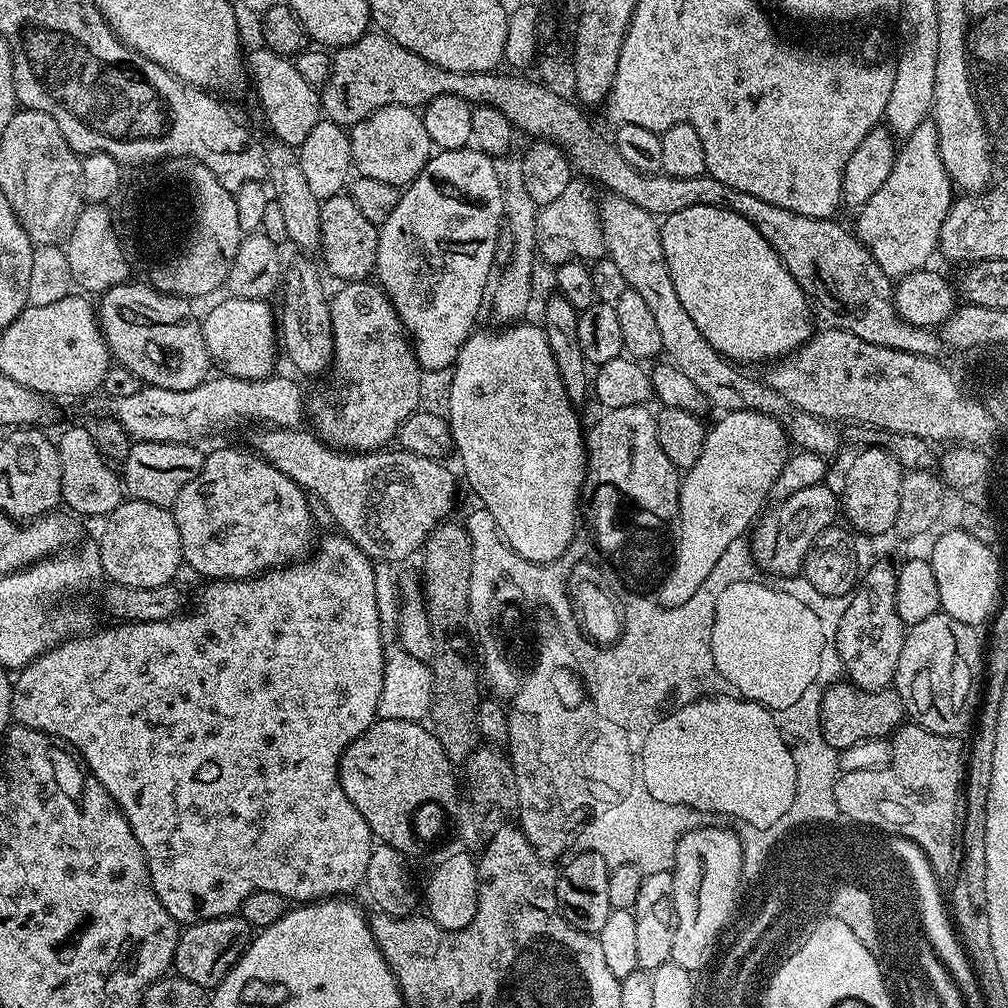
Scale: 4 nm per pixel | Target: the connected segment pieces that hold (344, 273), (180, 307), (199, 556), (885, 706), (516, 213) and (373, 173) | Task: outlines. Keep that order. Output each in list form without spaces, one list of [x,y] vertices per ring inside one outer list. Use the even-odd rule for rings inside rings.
[[[341,194],[338,196],[331,196],[330,198],[326,198],[325,200],[322,201],[321,205],[320,205],[320,247],[318,249],[319,255],[324,255],[324,264],[323,267],[326,269],[327,272],[327,268],[328,267],[328,272],[330,275],[332,276],[337,276],[338,279],[340,279],[340,282],[360,282],[363,281],[365,279],[364,276],[369,273],[371,273],[373,271],[373,269],[375,269],[376,267],[376,251],[378,250],[378,238],[380,237],[377,225],[375,224],[371,224],[370,221],[368,221],[365,217],[365,215],[363,215],[361,213],[361,211],[358,210],[358,206],[354,206],[354,202],[352,201],[352,197],[351,195],[348,194]]]
[[[125,282],[108,289],[98,300],[98,321],[100,333],[108,344],[108,351],[115,363],[126,366],[130,374],[134,374],[145,385],[162,390],[194,390],[194,386],[209,379],[210,361],[204,335],[200,329],[202,320],[191,308],[189,301],[183,296],[173,296],[160,292],[151,283],[132,284]]]
[[[216,448],[212,453],[209,451],[198,478],[182,486],[182,494],[178,494],[170,509],[182,542],[183,563],[187,567],[189,564],[198,575],[208,576],[204,578],[209,581],[247,580],[262,572],[287,566],[313,547],[312,512],[308,509],[308,503],[309,497],[299,484],[282,474],[282,470],[270,466],[270,462],[255,452],[243,452],[240,448]]]
[[[832,682],[824,689],[824,697],[820,703],[820,725],[828,745],[837,750],[849,748],[863,740],[891,737],[905,720],[904,703],[895,687],[889,686],[871,692],[862,690],[851,682]]]
[[[509,154],[502,160],[502,183],[504,185],[504,220],[510,228],[513,238],[513,254],[508,263],[499,269],[490,288],[490,308],[502,322],[516,322],[528,308],[532,300],[532,259],[537,259],[536,217],[538,206],[526,194],[526,186],[522,182],[522,162],[520,156]]]
[[[382,106],[382,110],[374,110],[362,118],[362,122],[351,125],[350,146],[352,162],[359,175],[397,186],[411,184],[434,154],[434,145],[430,134],[426,134],[423,115],[417,109],[406,106]]]

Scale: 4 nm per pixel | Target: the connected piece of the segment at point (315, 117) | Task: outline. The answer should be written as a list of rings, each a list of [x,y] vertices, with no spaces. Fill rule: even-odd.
[[[263,46],[257,47],[256,53],[249,55],[246,68],[250,73],[250,84],[256,87],[256,100],[264,111],[264,120],[270,131],[276,135],[279,143],[298,146],[306,142],[306,134],[314,130],[314,126],[322,118],[320,92],[298,74],[295,63],[289,57],[279,56]]]

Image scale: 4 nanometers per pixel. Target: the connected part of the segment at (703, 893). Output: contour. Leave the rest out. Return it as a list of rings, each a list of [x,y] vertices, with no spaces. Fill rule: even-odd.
[[[702,827],[690,830],[676,847],[676,865],[672,867],[674,878],[674,910],[676,911],[676,933],[671,963],[682,966],[682,970],[702,970],[707,948],[714,946],[712,938],[723,923],[731,908],[735,891],[740,857],[743,856],[741,837],[728,836],[724,828]]]

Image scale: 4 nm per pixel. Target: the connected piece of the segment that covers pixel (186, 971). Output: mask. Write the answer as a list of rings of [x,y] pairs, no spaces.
[[[238,914],[200,920],[198,923],[187,925],[181,931],[176,947],[175,975],[186,978],[190,982],[198,982],[198,986],[211,990],[222,982],[222,978],[226,978],[226,974],[238,962],[238,958],[247,947],[249,938],[250,927]]]

